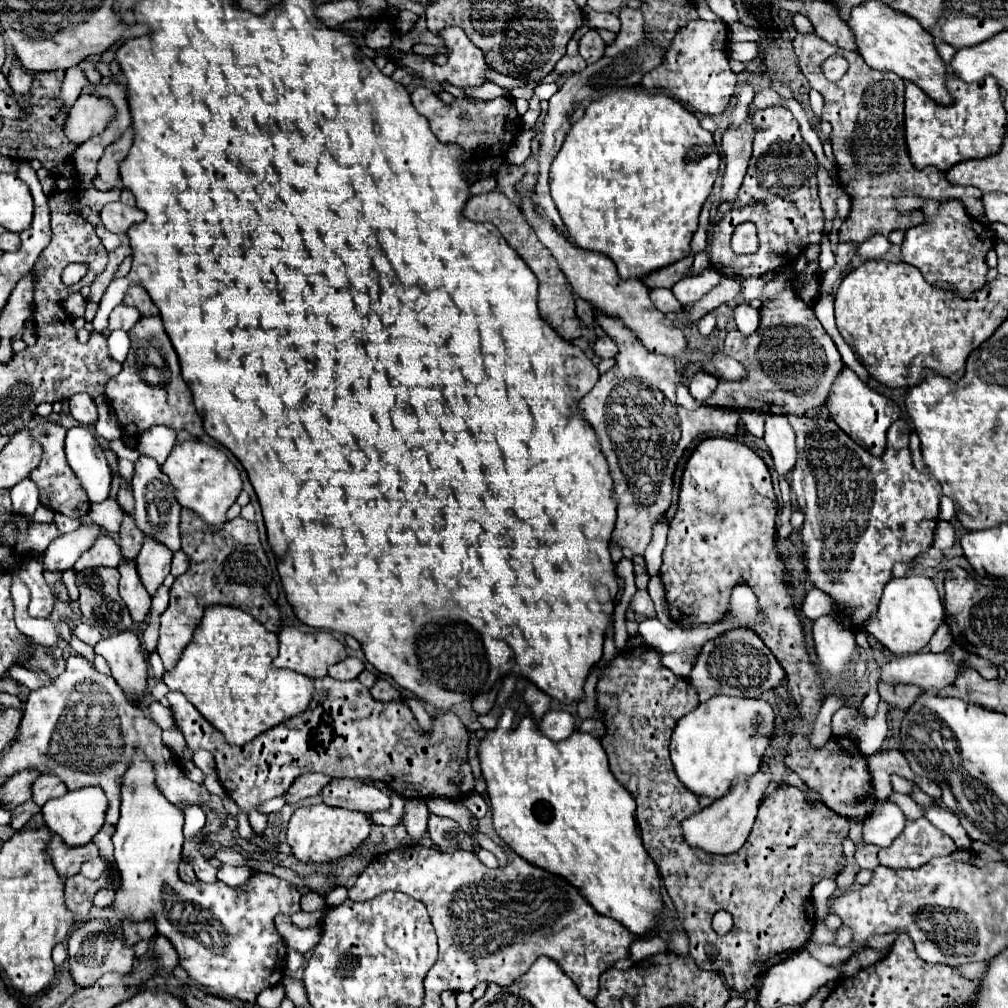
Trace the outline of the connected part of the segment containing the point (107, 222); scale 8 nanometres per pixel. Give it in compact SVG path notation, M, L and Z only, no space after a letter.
M110 202L104 204L102 212L102 222L110 232L116 234L126 234L126 230L134 224L134 222L142 222L144 220L144 212L132 206L126 206L122 202Z

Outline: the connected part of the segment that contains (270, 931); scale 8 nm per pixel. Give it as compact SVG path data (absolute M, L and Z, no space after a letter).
M144 754L134 756L122 778L120 820L112 836L120 886L110 908L122 914L114 924L124 926L126 920L152 920L156 932L166 936L176 948L180 966L206 992L224 1000L254 1004L264 988L276 986L284 978L286 942L274 928L274 916L300 912L300 892L272 874L256 874L244 888L230 888L222 882L184 882L178 876L184 842L182 824L182 812L154 784L152 764Z

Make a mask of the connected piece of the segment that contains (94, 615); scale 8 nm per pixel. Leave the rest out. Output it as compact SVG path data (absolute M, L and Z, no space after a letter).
M100 566L76 572L82 616L112 634L124 632L132 626L128 608L118 594L118 580L120 574L116 568Z

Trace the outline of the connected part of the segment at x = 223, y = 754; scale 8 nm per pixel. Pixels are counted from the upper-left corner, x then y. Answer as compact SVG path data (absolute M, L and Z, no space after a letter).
M330 676L314 680L314 698L310 708L284 724L270 728L268 732L256 736L250 744L244 746L226 746L222 734L206 722L206 718L182 696L180 692L168 692L166 698L170 702L170 710L174 714L176 726L184 732L186 744L190 750L208 750L216 760L216 772L220 784L228 792L228 796L248 814L252 830L260 836L266 828L266 814L260 812L260 804L266 800L284 794L290 784L302 772L320 772L334 778L372 778L384 780L396 794L402 798L430 798L430 796L444 796L450 800L462 800L474 790L474 776L470 766L466 764L466 746L468 746L468 732L458 720L456 714L446 712L434 718L432 736L424 734L410 712L408 704L404 702L378 702L370 696L370 690L360 684L358 680L340 682Z

